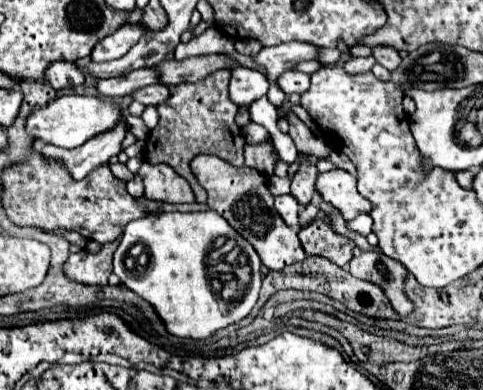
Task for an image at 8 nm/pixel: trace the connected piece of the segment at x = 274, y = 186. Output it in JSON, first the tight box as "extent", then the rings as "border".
{"extent":[268,176,291,197],"border":[[[272,176],[268,181],[268,188],[274,197],[289,194],[290,193],[291,178],[286,176],[285,178],[279,178]]]}

